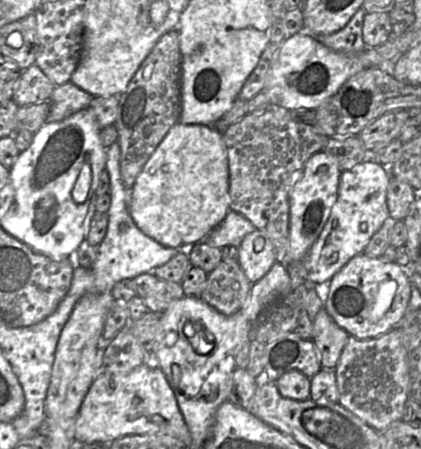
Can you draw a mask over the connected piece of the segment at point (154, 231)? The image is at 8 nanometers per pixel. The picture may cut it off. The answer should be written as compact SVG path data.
M177 122L160 142L133 185L130 214L135 225L163 246L178 248L203 240L229 211L229 167L223 134L212 125Z

